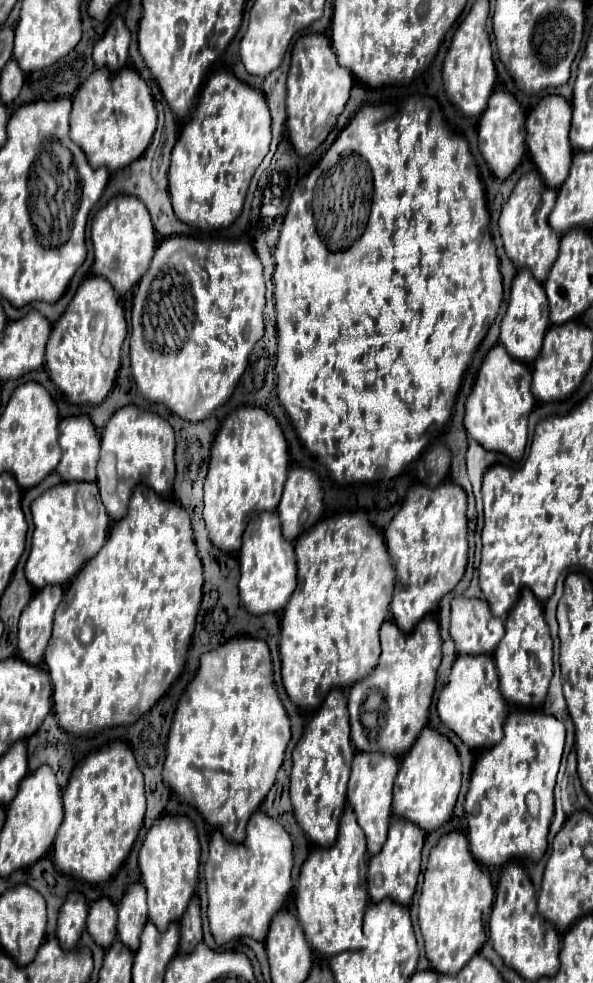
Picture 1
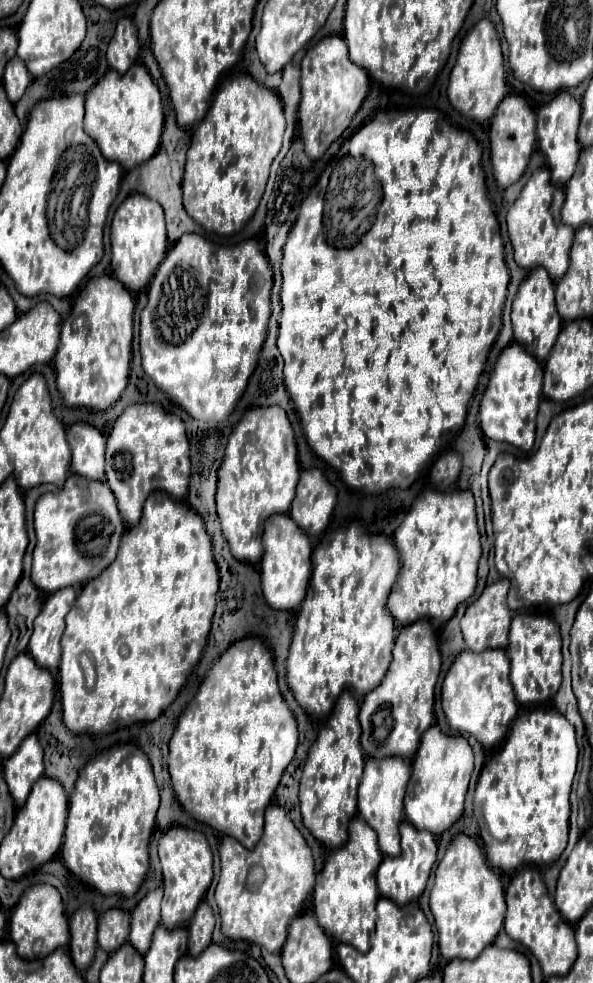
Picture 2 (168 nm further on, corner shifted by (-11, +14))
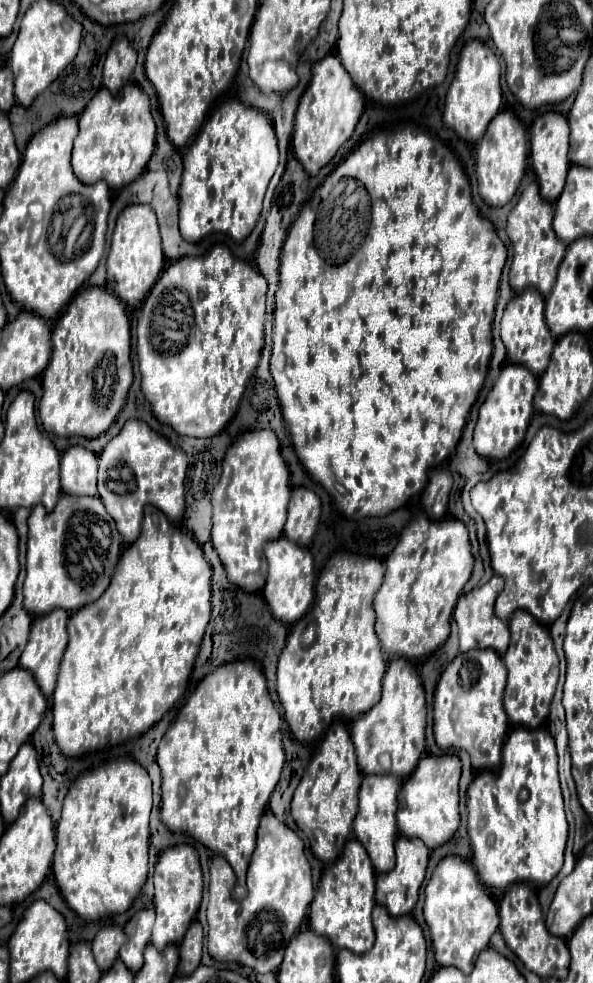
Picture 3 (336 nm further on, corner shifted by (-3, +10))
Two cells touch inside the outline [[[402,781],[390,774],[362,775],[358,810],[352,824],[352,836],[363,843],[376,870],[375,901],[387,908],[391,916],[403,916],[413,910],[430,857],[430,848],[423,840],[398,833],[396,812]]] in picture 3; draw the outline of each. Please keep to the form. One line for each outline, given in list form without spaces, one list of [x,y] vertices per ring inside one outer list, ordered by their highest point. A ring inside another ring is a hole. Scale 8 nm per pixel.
[[[362,775],[358,793],[358,810],[353,819],[352,836],[365,846],[376,873],[389,872],[396,864],[395,839],[398,837],[396,812],[402,779],[386,775]]]
[[[398,835],[395,839],[396,864],[389,872],[376,873],[375,901],[387,908],[391,916],[403,916],[411,913],[419,898],[421,883],[426,875],[430,848],[418,838]]]

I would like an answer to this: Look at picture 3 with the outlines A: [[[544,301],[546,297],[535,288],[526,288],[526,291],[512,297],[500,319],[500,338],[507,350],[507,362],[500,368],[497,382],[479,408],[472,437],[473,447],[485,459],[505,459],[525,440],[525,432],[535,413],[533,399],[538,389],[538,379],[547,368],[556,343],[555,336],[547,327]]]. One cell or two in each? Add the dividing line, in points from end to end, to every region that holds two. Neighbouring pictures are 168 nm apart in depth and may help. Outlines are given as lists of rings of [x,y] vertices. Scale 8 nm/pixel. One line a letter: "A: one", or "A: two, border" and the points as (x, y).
A: two, border (507, 362), (519, 363), (539, 377)

